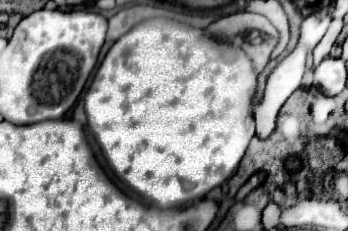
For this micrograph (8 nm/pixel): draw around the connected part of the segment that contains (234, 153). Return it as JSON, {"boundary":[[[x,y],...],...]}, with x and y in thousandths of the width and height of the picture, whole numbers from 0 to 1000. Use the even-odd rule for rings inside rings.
{"boundary":[[[431,78],[356,147],[305,234],[241,416],[253,563],[276,589],[310,719],[402,848],[466,909],[511,909],[638,805],[684,727],[730,563],[724,433],[736,312],[695,216],[632,190],[540,104]]]}

